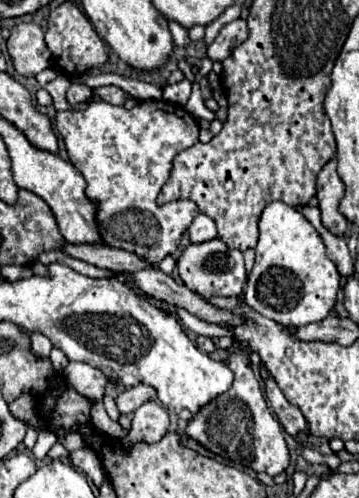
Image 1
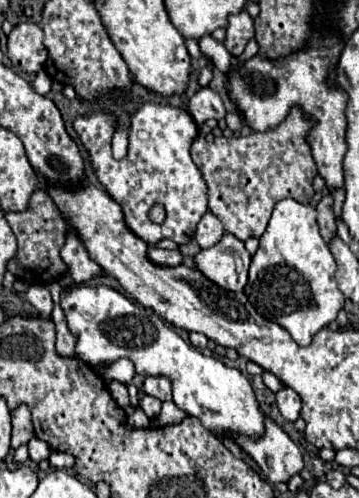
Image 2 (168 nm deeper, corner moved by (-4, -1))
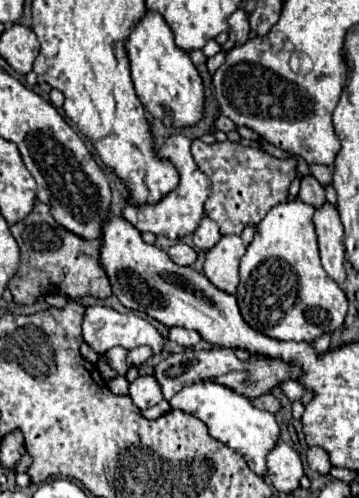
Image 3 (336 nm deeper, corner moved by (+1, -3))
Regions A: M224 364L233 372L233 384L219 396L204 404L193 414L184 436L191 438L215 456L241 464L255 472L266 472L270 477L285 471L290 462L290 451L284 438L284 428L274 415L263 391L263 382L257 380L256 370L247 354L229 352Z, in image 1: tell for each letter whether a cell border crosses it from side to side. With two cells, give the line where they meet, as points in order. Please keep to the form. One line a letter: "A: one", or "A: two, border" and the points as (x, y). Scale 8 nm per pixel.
A: one

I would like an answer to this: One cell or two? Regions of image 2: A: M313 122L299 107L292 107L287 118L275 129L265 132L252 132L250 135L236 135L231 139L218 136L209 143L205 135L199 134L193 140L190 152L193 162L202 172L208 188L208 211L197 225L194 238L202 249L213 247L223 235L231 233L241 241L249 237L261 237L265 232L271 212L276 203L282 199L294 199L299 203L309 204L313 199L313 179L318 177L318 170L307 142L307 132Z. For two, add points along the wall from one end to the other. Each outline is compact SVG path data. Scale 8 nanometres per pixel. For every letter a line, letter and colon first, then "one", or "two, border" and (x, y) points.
A: two, border (208, 211), (220, 221), (225, 231)

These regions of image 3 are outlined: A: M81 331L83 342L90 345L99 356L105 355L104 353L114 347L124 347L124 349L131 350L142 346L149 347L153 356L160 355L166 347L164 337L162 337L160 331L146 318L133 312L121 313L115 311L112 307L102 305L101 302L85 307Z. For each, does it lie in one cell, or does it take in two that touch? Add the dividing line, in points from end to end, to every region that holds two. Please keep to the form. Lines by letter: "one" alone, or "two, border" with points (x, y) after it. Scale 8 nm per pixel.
A: one

